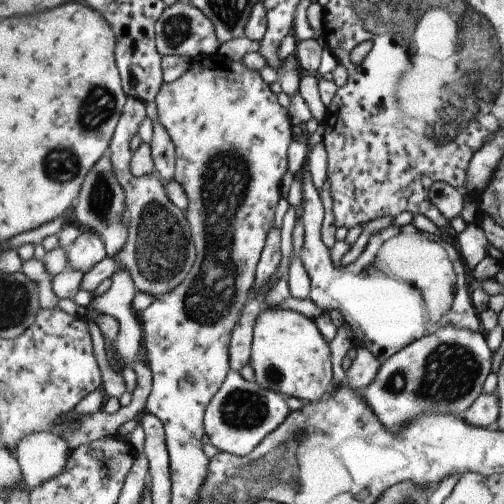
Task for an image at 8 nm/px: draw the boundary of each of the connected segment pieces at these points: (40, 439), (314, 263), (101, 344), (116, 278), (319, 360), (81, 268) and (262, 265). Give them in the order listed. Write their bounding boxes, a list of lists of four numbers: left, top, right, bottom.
[[15,432,71,490],[299,164,481,364],[85,318,127,400],[87,266,143,364],[249,308,333,402],[67,230,107,274],[249,228,281,296]]

